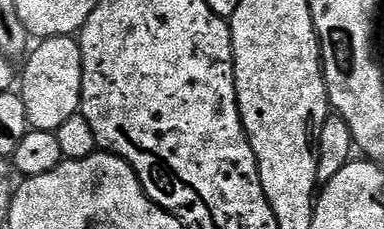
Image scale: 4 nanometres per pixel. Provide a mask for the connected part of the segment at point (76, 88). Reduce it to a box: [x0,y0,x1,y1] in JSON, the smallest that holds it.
[21,36,83,129]

